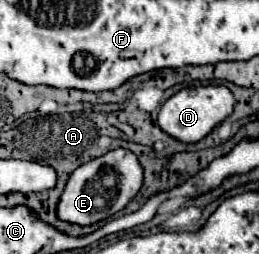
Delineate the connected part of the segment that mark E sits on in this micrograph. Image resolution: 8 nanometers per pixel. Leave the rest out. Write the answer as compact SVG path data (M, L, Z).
M110 150L108 154L94 158L74 170L66 182L66 188L56 206L56 216L70 224L92 226L100 220L106 220L120 212L130 198L138 194L142 186L142 166L130 150Z

